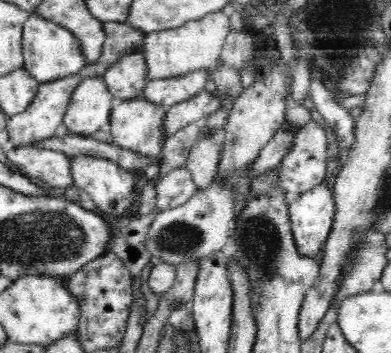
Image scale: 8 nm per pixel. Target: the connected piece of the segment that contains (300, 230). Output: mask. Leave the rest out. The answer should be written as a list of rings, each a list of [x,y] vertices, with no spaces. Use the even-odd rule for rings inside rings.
[[[317,185],[289,205],[291,230],[302,257],[316,257],[333,229],[336,203],[330,191],[324,185]]]

